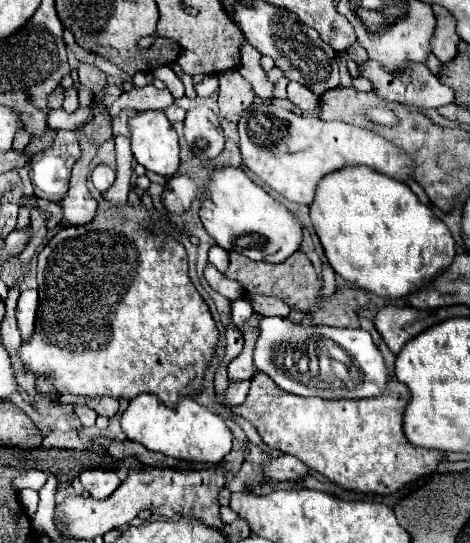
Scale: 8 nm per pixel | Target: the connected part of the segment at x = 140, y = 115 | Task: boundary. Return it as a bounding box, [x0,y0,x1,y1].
[129,110,179,176]

